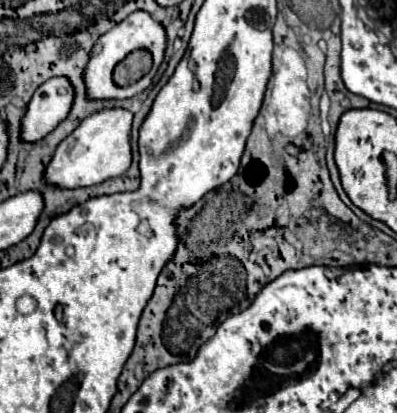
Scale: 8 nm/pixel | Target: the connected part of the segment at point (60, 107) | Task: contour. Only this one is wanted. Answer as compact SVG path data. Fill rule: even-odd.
M65 77L45 81L31 97L25 117L21 119L21 141L37 143L51 133L69 113L73 87Z

